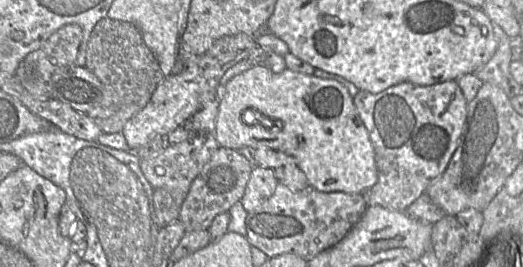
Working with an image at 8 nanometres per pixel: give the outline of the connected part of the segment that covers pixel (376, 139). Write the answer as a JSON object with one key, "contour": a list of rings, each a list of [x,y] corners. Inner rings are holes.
{"contour":[[[454,80],[431,86],[402,82],[378,94],[360,90],[353,102],[368,131],[378,173],[376,184],[362,193],[365,202],[405,212],[448,167],[466,122],[468,102]]]}

